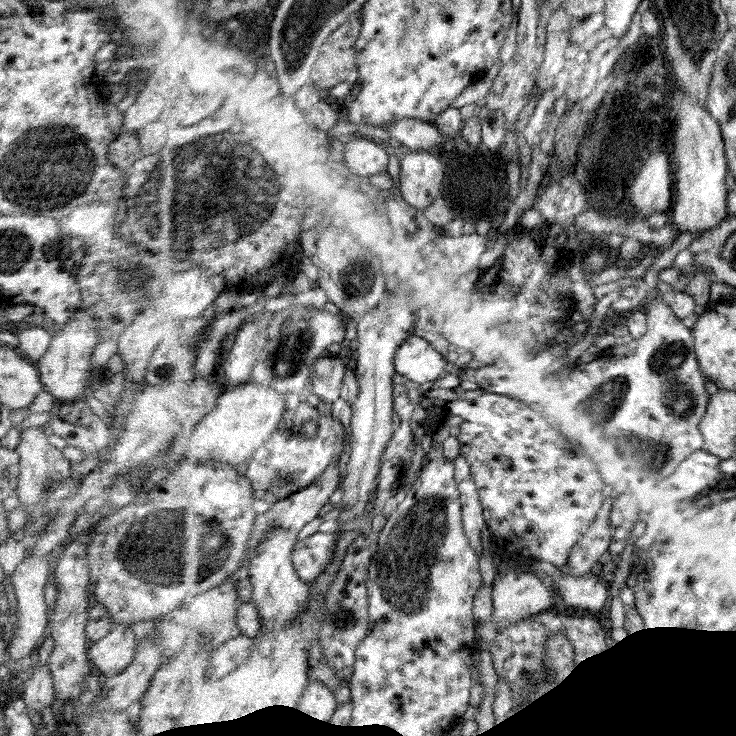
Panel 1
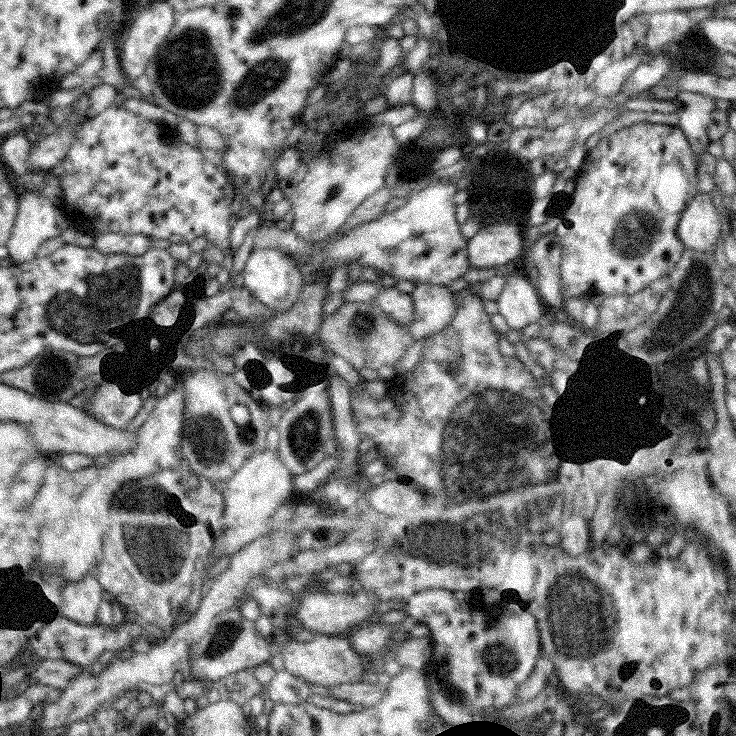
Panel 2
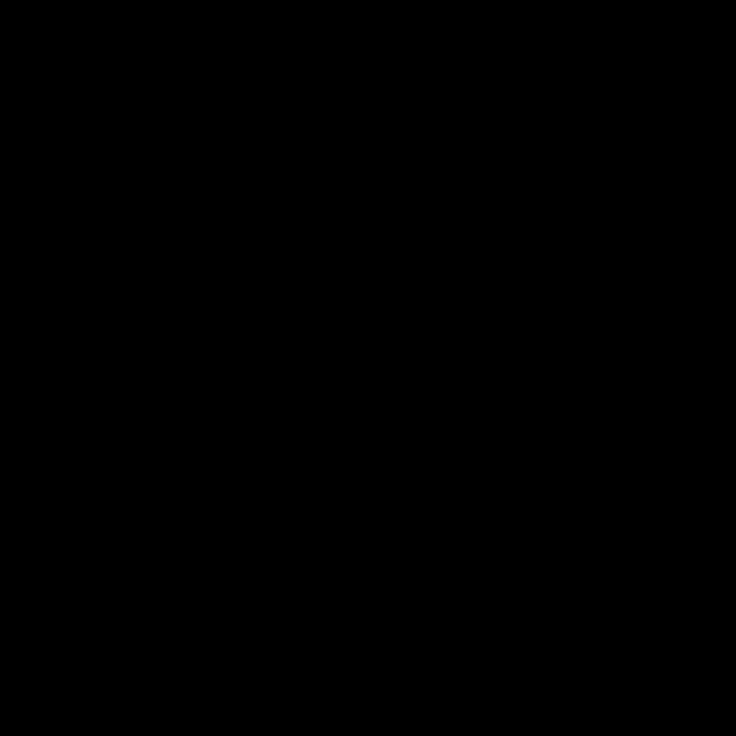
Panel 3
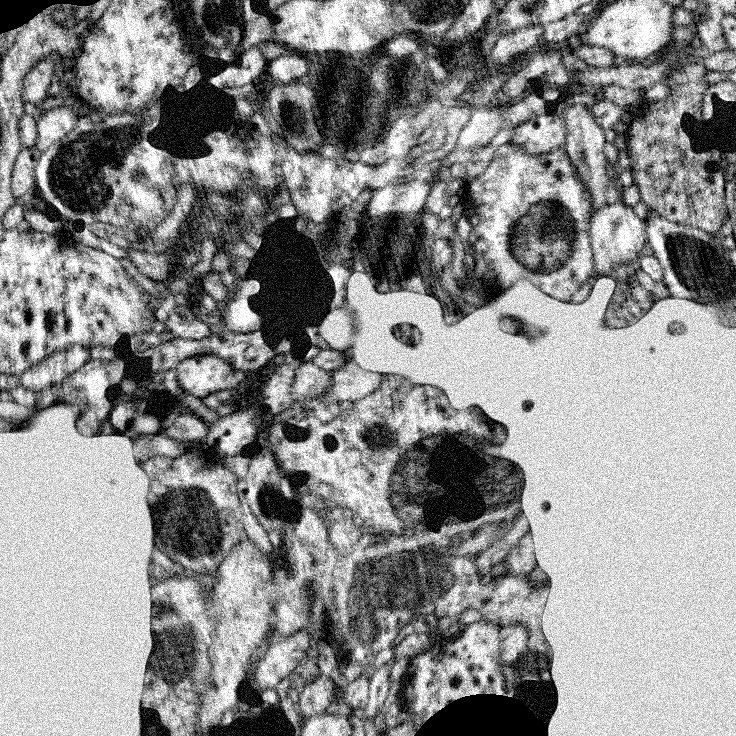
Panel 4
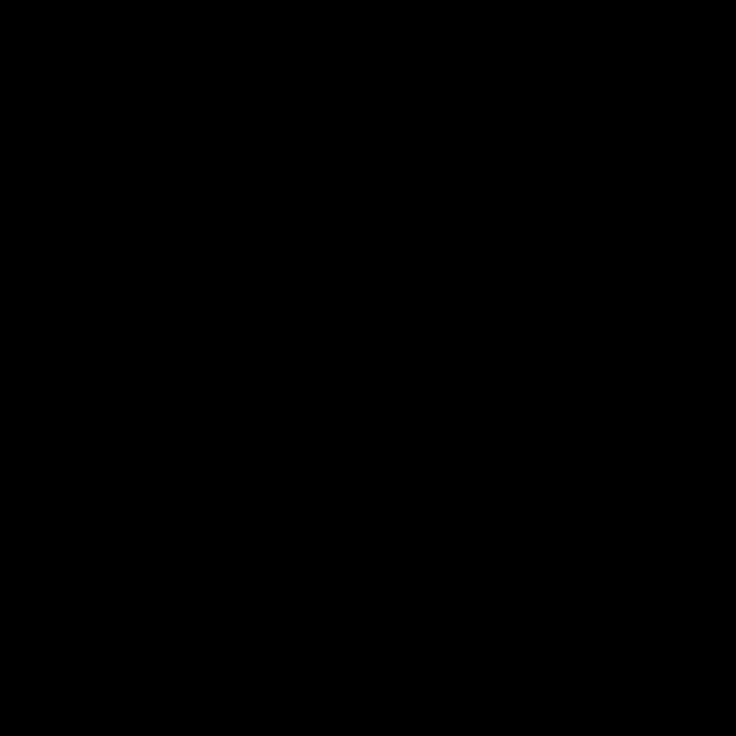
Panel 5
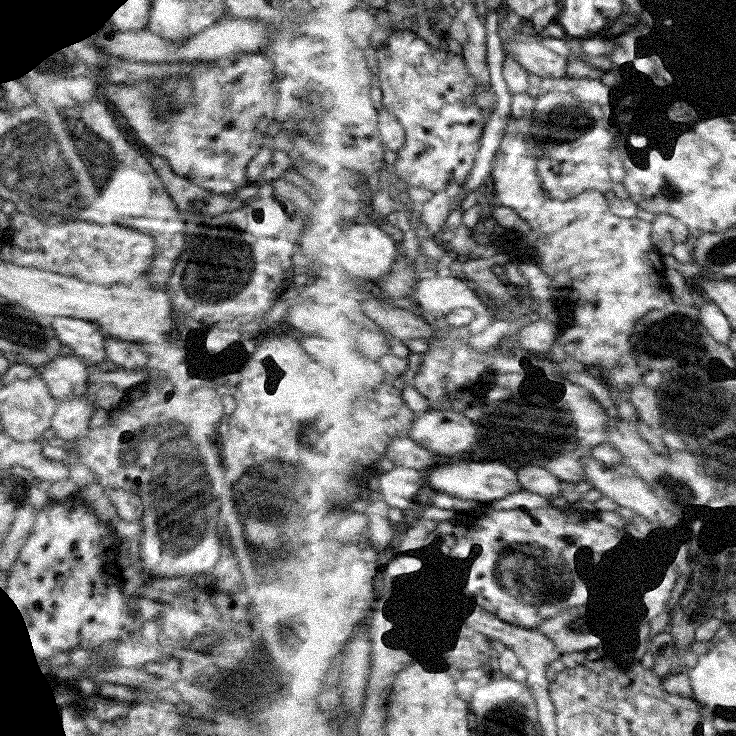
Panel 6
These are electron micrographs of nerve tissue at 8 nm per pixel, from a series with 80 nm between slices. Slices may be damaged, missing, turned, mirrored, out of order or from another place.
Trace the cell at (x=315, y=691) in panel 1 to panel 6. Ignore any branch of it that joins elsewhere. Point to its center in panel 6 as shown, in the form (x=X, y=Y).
(x=128, y=9)

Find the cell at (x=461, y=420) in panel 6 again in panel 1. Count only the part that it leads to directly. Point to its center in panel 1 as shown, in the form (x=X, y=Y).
(x=421, y=179)

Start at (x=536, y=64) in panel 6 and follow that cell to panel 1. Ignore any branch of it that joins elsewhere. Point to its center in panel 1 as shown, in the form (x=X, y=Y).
(x=697, y=473)

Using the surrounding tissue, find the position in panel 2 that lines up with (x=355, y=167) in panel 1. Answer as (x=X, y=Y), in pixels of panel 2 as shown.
(x=509, y=309)

